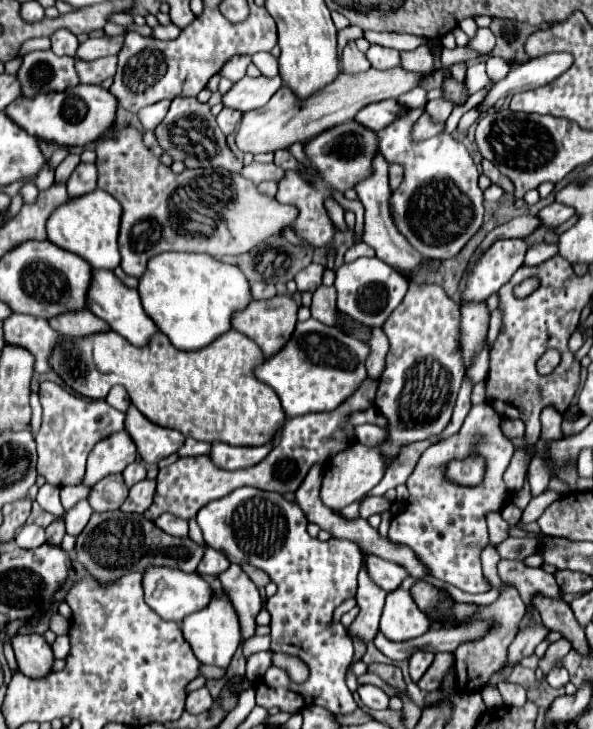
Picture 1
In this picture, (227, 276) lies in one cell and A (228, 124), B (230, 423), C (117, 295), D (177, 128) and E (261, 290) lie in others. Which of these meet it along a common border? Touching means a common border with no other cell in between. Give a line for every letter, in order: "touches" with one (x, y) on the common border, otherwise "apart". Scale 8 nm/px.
A: apart
B: touches (194, 349)
C: touches (145, 310)
D: apart
E: touches (251, 291)

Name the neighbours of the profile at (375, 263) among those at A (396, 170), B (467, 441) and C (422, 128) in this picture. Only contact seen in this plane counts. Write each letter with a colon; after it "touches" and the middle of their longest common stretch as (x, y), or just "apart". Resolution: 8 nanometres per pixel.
A: apart
B: apart
C: apart

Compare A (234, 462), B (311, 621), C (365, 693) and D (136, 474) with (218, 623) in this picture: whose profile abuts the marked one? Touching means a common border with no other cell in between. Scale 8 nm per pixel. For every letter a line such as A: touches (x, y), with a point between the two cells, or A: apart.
A: apart
B: apart
C: apart
D: apart

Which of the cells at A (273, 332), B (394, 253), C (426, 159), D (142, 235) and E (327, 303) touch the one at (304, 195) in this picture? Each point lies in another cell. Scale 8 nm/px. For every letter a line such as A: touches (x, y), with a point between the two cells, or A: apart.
A: apart
B: touches (370, 175)
C: touches (380, 141)
D: touches (291, 205)
E: apart

